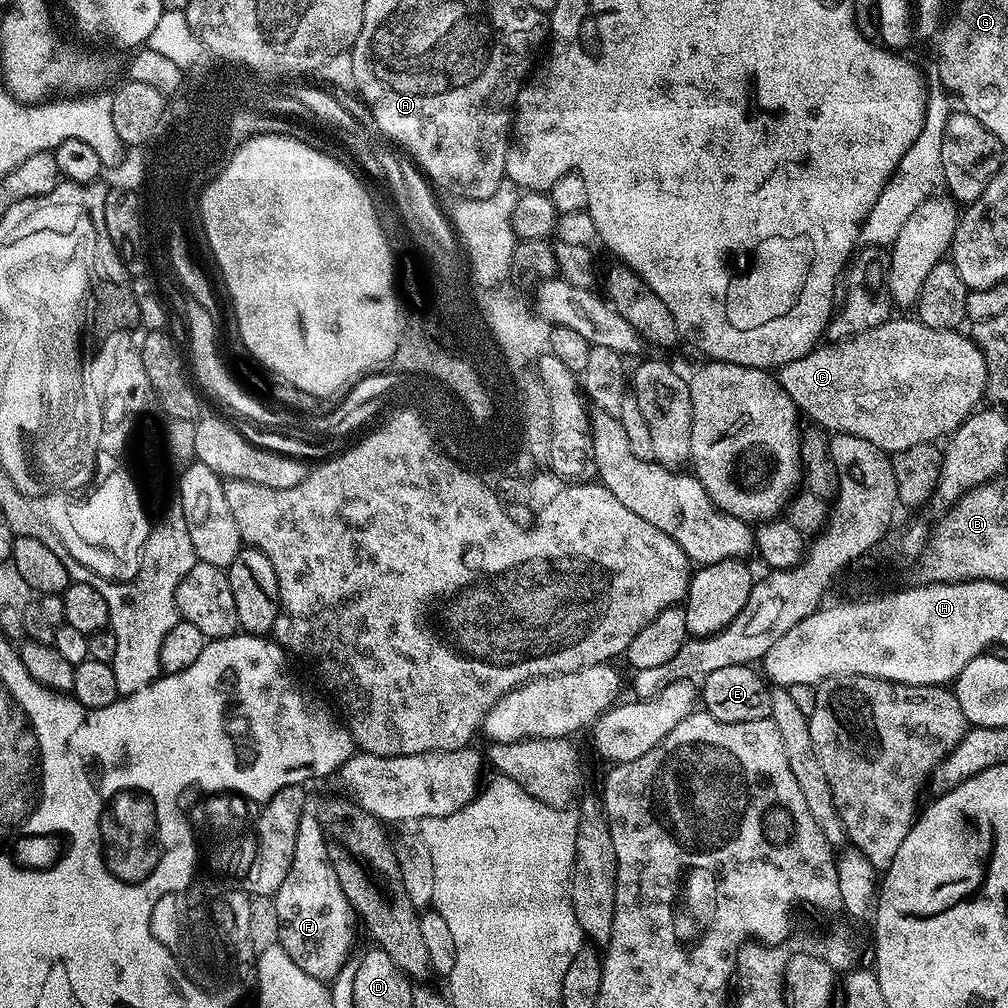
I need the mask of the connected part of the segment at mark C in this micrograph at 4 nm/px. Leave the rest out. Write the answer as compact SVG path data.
M890 318L886 322L882 322L882 326L874 326L870 330L858 333L857 336L848 336L845 340L821 343L813 348L812 351L807 352L806 355L789 359L778 372L780 383L788 389L789 394L796 401L797 409L800 409L806 416L808 414L813 422L816 423L813 425L819 426L832 434L846 432L860 438L866 438L870 442L874 442L883 452L889 454L908 450L910 446L930 444L939 441L939 436L945 435L944 437L947 437L955 432L960 427L960 423L977 411L979 404L976 403L982 398L985 399L988 386L988 371L986 370L986 362L984 361L982 350L977 346L975 340L969 338L965 333L964 337L963 331L950 328L946 330L931 328L926 326L919 318L911 318L912 320L896 319Z

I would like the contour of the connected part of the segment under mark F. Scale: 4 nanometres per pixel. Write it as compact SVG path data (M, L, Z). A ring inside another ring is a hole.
M305 810L302 818L298 822L298 838L294 842L294 862L290 862L290 874L286 874L286 879L282 881L282 886L278 886L274 897L276 903L276 916L281 920L280 936L278 943L284 947L286 954L290 954L290 958L294 958L294 962L298 962L298 966L302 966L302 970L306 970L306 974L310 974L310 978L318 978L325 982L331 982L345 971L344 963L348 960L348 955L352 952L352 947L356 944L356 928L358 932L358 917L356 911L350 906L350 902L346 898L346 894L342 894L342 886L338 886L338 874L334 874L334 866L330 862L330 854L328 847L324 841L324 825L320 823L320 817L315 811Z

